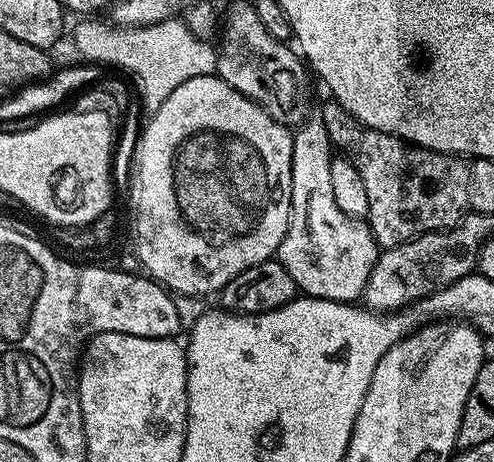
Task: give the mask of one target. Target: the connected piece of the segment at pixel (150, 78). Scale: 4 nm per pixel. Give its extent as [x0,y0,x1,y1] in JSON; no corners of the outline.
[72,17,217,113]

